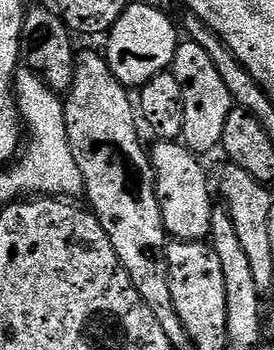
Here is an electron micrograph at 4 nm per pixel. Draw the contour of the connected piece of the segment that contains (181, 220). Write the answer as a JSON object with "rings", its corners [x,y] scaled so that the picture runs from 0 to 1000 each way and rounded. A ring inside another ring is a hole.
{"rings":[[[588,400],[569,411],[573,420],[555,420],[551,449],[606,671],[664,691],[759,683],[785,554],[763,546],[763,509],[734,477],[737,454],[646,400]]]}

